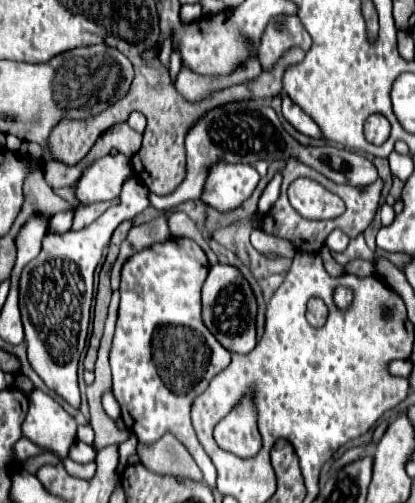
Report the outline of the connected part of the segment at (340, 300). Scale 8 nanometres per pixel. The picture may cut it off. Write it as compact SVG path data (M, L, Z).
M339 287L339 289L335 289L335 293L333 293L333 301L335 301L335 305L337 305L339 309L347 309L347 307L353 303L353 291L347 289L347 287Z

